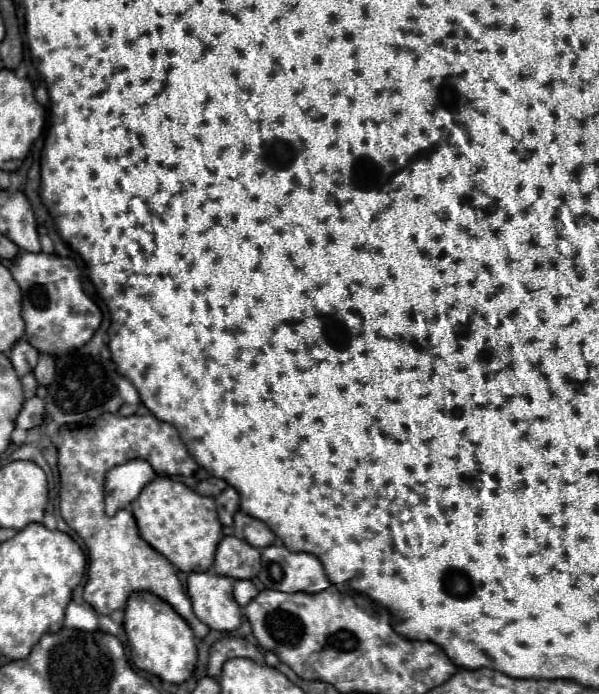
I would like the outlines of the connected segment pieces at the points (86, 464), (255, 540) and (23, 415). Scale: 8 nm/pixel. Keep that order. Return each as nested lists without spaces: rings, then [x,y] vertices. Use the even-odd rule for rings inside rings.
[[[101,415],[93,425],[89,427],[81,427],[81,429],[71,429],[71,427],[63,427],[61,429],[61,445],[59,445],[59,477],[61,477],[61,517],[65,519],[65,523],[85,541],[87,551],[89,551],[89,573],[87,573],[87,585],[85,585],[85,593],[83,599],[101,615],[111,615],[113,611],[123,611],[127,605],[127,599],[131,593],[135,591],[149,591],[157,597],[161,597],[163,601],[167,601],[187,623],[189,627],[195,631],[195,637],[203,639],[209,633],[209,627],[203,625],[191,611],[191,599],[185,593],[177,573],[173,571],[175,567],[157,551],[153,551],[137,533],[137,525],[135,519],[129,511],[119,511],[113,517],[105,515],[105,475],[109,469],[113,469],[115,465],[123,465],[131,459],[145,459],[149,461],[155,469],[161,469],[161,475],[183,475],[189,477],[195,473],[195,469],[199,469],[199,465],[195,467],[195,459],[191,457],[189,449],[185,447],[185,443],[179,439],[179,433],[173,425],[159,421],[153,415],[131,415],[131,417],[117,417],[117,415]]]
[[[237,511],[233,519],[235,519],[235,523],[233,523],[235,537],[247,541],[249,545],[253,545],[257,549],[263,549],[263,547],[273,545],[277,541],[275,533],[267,525],[263,525],[263,521],[259,521],[251,515],[245,515],[241,511]]]
[[[39,397],[29,399],[29,401],[23,405],[23,409],[21,409],[19,417],[17,417],[17,427],[27,431],[27,429],[33,429],[33,427],[41,425],[41,421],[43,421],[43,413],[45,413],[45,405],[43,405],[43,401],[41,401]]]

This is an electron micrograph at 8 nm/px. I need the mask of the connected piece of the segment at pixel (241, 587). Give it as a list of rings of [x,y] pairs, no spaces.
[[[235,581],[233,583],[233,595],[235,595],[235,601],[239,603],[239,607],[247,607],[247,603],[257,597],[257,593],[259,591],[253,585],[253,581]]]

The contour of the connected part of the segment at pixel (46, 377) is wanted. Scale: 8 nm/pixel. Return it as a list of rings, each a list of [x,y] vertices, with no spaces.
[[[41,355],[33,375],[39,381],[39,385],[45,385],[45,387],[51,385],[51,381],[55,379],[55,359],[49,355]]]

